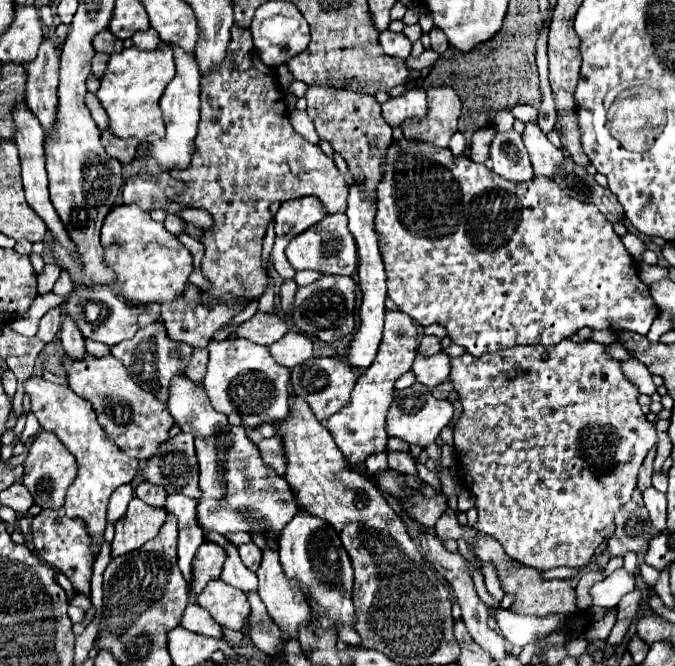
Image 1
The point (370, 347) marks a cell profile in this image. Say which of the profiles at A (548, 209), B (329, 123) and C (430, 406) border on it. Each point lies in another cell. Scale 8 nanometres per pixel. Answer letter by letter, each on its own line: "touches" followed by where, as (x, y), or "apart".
A: touches (379, 248)
B: touches (362, 186)
C: apart

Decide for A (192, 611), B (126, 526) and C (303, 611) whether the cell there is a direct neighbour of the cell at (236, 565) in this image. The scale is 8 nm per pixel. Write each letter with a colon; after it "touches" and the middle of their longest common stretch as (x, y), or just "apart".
A: apart
B: apart
C: touches (256, 581)

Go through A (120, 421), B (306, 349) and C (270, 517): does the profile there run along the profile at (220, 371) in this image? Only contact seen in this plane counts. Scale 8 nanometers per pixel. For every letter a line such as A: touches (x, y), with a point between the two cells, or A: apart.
A: apart
B: touches (277, 361)
C: touches (211, 402)

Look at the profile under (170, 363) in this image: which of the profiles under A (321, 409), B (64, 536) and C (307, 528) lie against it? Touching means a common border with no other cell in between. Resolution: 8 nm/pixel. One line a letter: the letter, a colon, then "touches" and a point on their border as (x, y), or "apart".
A: apart
B: apart
C: apart

